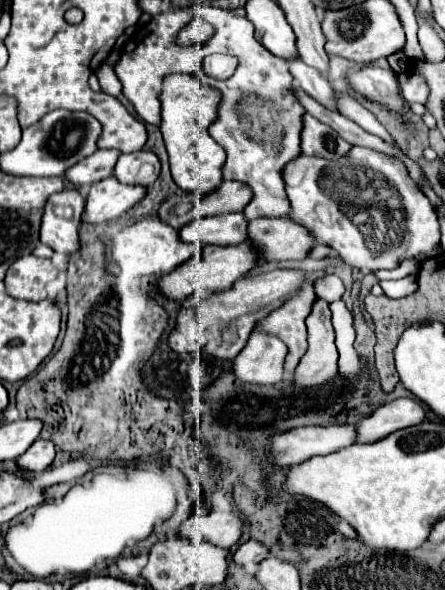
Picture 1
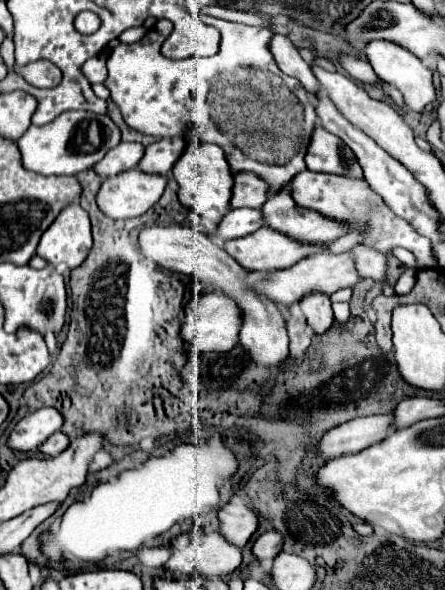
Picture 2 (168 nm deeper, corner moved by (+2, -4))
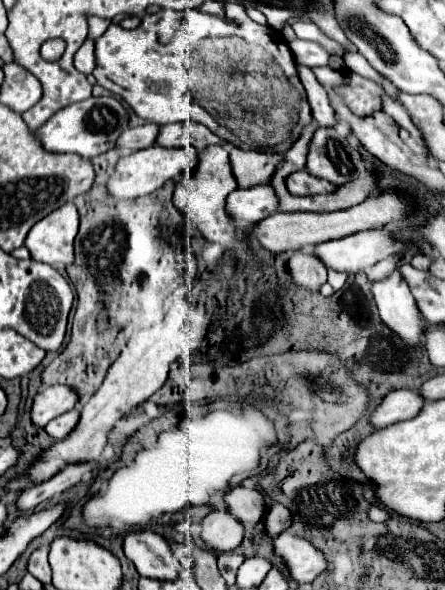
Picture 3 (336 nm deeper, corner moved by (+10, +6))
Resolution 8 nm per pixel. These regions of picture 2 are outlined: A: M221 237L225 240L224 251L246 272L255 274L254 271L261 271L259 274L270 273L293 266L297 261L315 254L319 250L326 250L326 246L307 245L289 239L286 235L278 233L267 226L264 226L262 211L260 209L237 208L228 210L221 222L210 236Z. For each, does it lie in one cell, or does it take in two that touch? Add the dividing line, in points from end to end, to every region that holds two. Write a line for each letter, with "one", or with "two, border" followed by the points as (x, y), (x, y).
A: two, border (264, 226), (261, 226), (251, 234), (230, 238), (225, 242)

